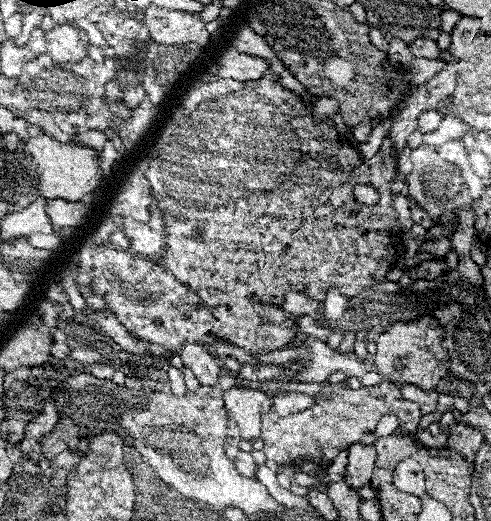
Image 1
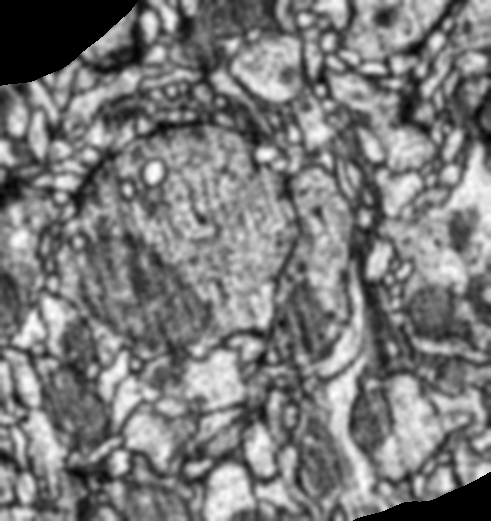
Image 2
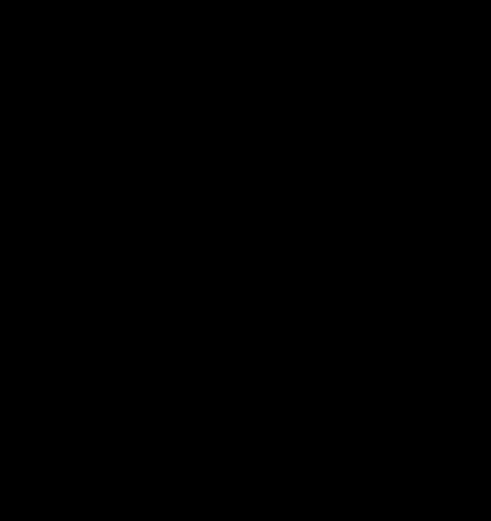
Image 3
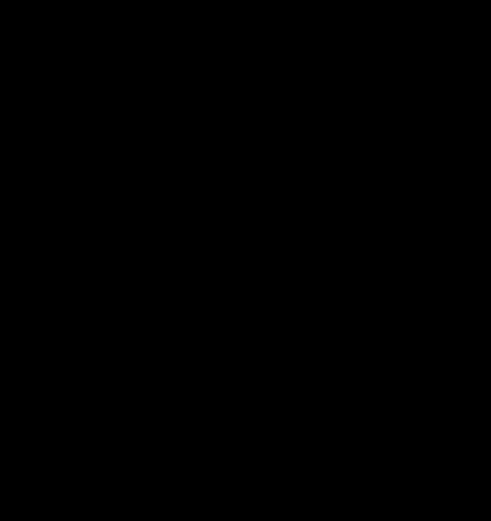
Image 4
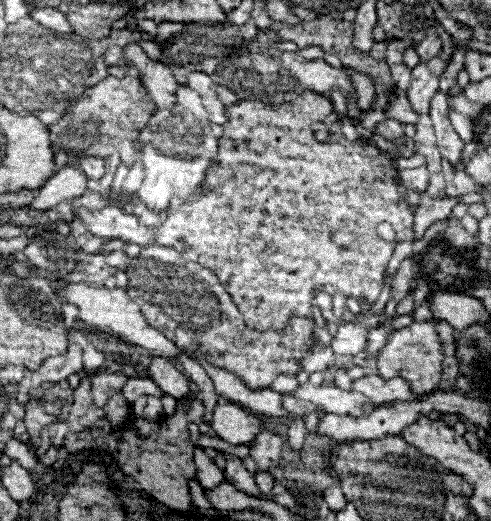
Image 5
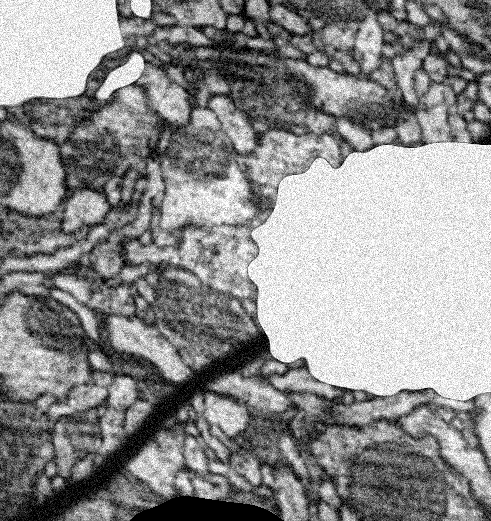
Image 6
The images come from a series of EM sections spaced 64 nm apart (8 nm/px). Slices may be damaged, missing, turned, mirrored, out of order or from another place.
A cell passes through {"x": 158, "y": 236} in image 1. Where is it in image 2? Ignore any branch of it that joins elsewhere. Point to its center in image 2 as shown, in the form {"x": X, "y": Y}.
{"x": 252, "y": 348}

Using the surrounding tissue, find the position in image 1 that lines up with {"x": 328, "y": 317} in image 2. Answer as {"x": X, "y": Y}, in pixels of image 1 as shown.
{"x": 135, "y": 316}

